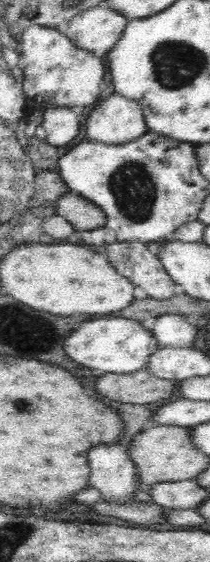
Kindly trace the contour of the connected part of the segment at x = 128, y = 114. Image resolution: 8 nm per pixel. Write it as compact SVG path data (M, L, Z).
M108 95L88 115L86 137L102 143L128 143L148 129L142 108L134 99Z

